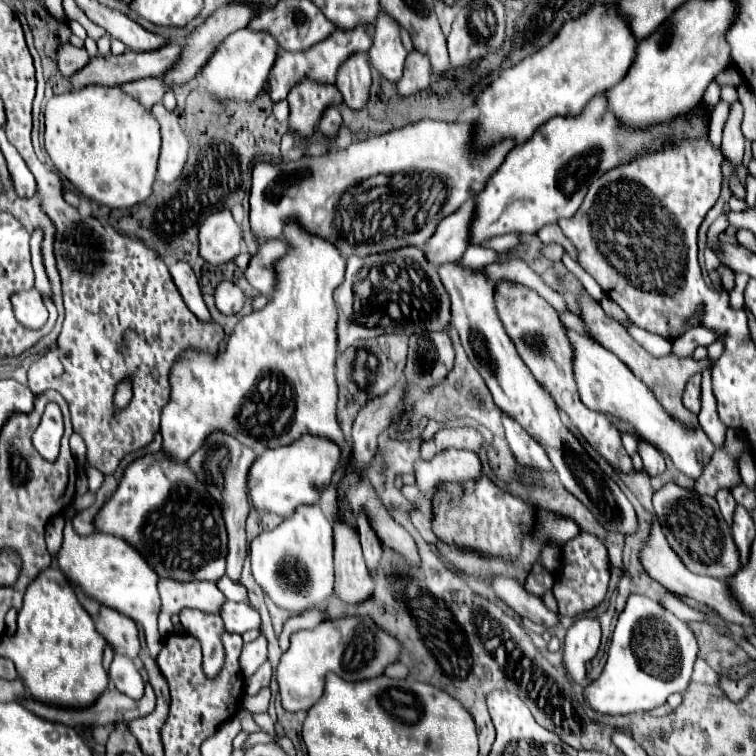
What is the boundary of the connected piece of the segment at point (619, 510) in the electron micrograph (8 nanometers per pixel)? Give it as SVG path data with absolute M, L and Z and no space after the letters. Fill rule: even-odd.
M458 263L442 265L438 269L438 275L452 301L452 325L458 329L462 347L466 349L474 367L480 371L488 389L492 391L496 405L506 415L516 419L526 431L530 431L530 435L544 447L562 485L588 507L588 511L596 517L596 521L606 531L636 533L638 517L634 507L622 493L622 489L596 465L596 461L590 459L590 455L584 451L580 441L564 427L554 399L534 381L532 373L518 357L514 343L506 335L496 315L496 307L492 299L494 281L486 279L486 275L480 269L466 269L460 267Z

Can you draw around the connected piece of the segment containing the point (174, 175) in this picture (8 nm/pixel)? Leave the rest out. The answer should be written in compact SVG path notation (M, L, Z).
M156 103L152 107L154 117L160 123L162 133L162 151L160 151L160 163L158 163L158 179L166 183L174 183L182 175L184 163L188 159L190 143L178 125L178 119L172 111L168 111L162 103Z

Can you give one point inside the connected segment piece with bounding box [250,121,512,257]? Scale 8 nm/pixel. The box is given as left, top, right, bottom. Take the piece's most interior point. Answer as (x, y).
(311, 190)

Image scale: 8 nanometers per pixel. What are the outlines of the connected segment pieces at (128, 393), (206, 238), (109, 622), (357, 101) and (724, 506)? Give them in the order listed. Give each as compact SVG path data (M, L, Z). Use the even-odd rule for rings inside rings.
M124 381L124 383L120 383L118 385L118 389L116 389L116 395L114 395L114 403L116 403L116 407L126 407L126 403L130 401L130 397L132 397L132 389L130 389L130 383L128 381Z
M228 209L216 211L200 227L200 255L212 263L222 265L234 257L238 257L242 249L242 229L234 221Z
M102 607L100 617L96 621L96 629L114 651L120 651L130 659L138 657L138 653L140 653L138 629L136 629L136 623L132 619L128 619L126 615L122 615L114 609Z
M366 53L350 55L336 75L338 89L344 95L344 103L350 109L362 109L368 101L370 91L370 63Z
M718 491L716 501L718 501L718 505L720 505L720 511L722 511L724 519L726 519L728 523L732 523L732 513L734 513L734 507L736 507L736 501L734 501L732 493L730 493L730 491Z

